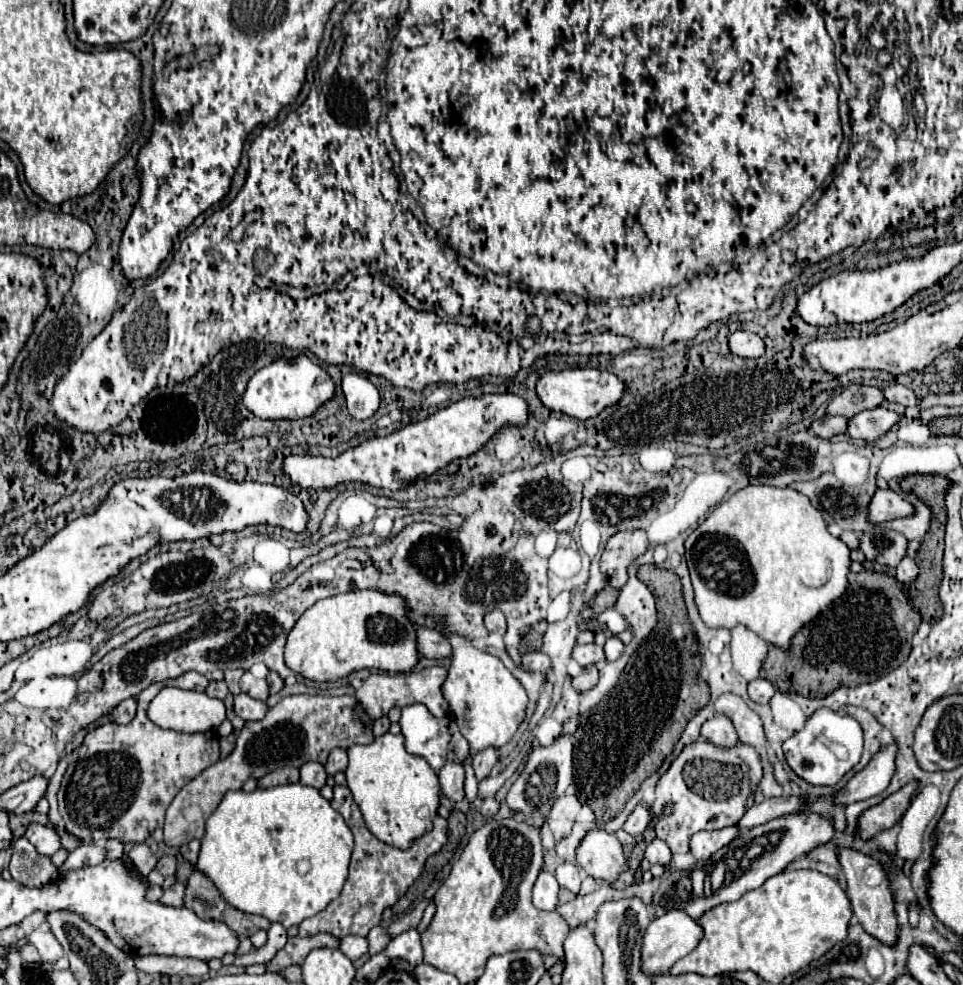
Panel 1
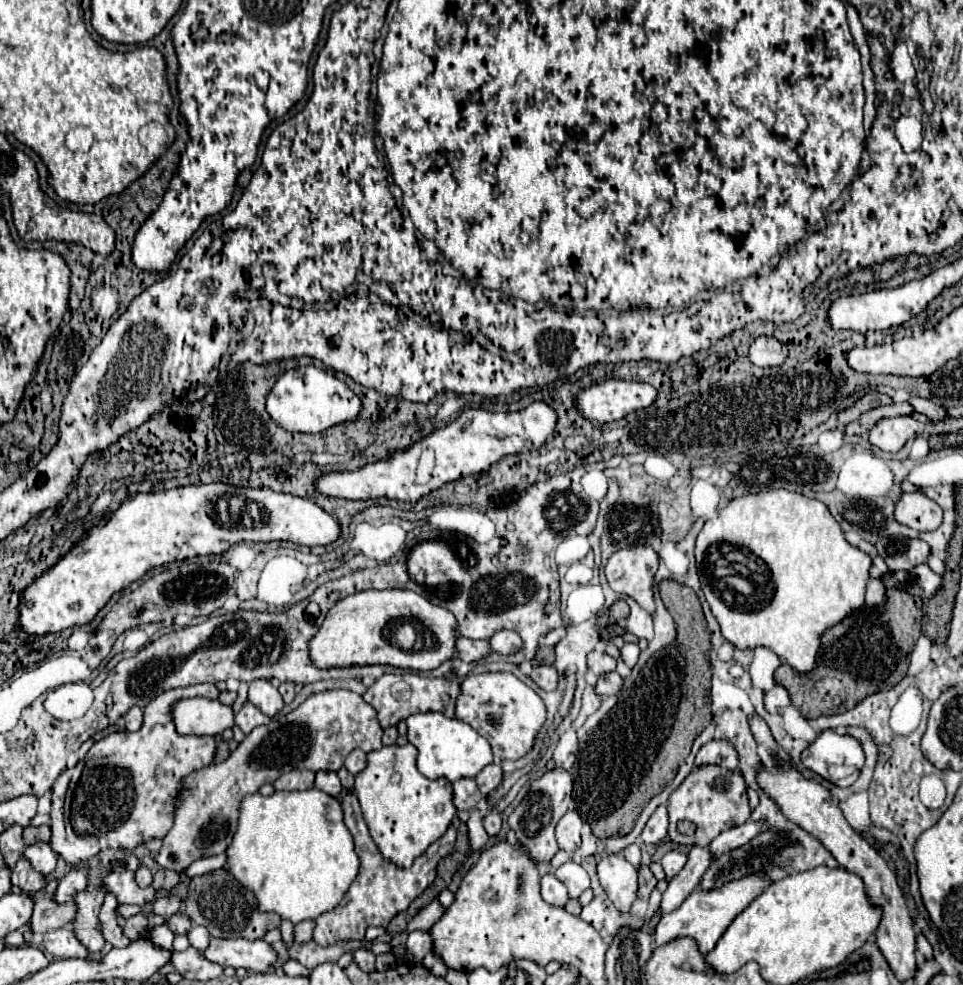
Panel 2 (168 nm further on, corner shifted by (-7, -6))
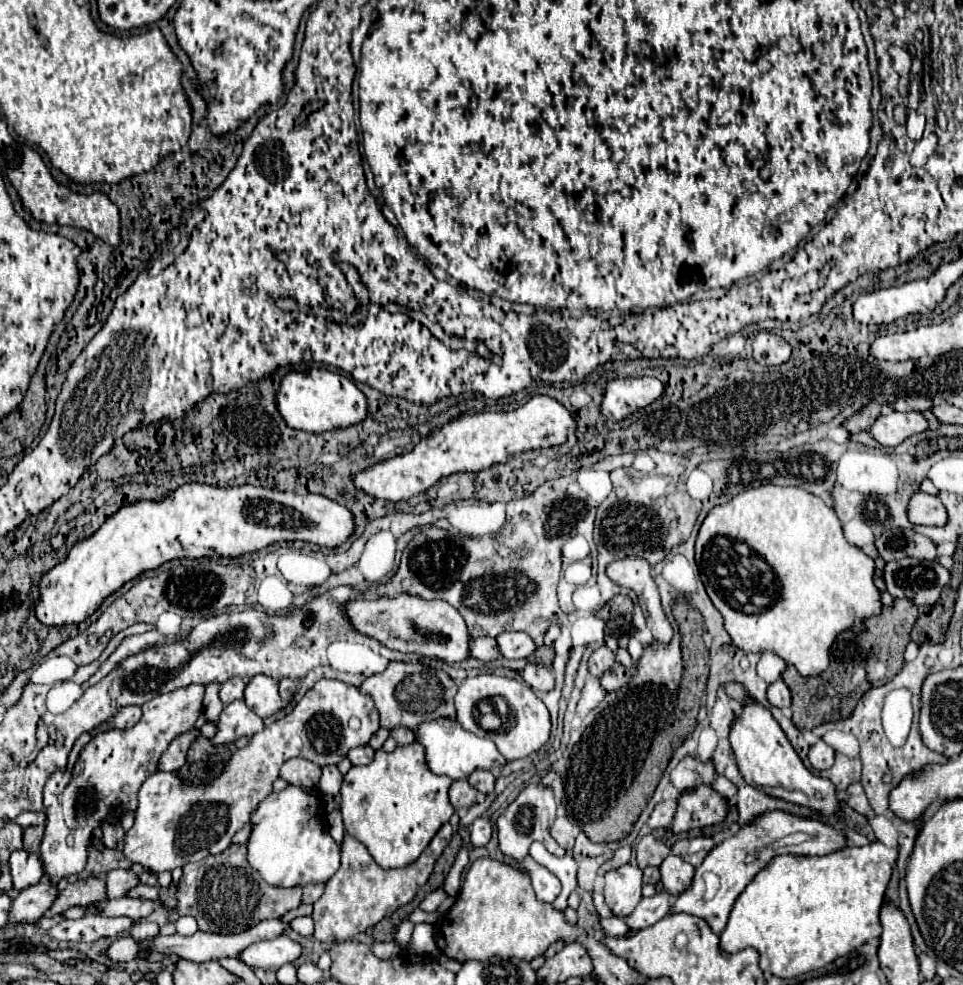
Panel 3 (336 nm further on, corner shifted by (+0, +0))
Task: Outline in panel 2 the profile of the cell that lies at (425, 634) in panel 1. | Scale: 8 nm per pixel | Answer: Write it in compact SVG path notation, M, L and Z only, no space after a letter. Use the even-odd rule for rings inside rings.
M458 637L458 641L456 641L456 657L466 663L484 659L490 653L492 653L492 647L488 645L488 641L474 641L474 639L466 639L466 637Z

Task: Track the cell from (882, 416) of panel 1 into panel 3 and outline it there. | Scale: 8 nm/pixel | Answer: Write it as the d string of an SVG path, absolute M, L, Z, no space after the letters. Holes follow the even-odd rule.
M885 411L877 417L871 425L869 435L879 441L883 447L897 447L907 437L921 433L927 429L927 421L921 413L899 413L899 411Z

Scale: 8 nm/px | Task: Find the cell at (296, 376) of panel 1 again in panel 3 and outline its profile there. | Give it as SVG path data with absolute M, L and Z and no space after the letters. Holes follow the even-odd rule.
M311 369L307 373L289 371L277 389L275 405L279 415L291 429L323 433L337 427L349 427L367 417L367 399L349 377L327 369Z

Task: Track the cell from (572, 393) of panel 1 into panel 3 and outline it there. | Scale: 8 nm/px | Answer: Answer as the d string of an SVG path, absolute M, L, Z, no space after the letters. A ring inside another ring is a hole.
M655 377L637 379L613 379L607 383L601 415L611 421L621 421L633 411L657 401L663 395L663 383Z

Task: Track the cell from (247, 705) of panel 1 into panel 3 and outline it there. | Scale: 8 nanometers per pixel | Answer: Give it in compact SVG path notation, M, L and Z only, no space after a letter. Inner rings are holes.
M243 699L229 703L219 715L219 733L211 739L215 745L235 741L239 735L253 735L263 729L263 719L255 715Z

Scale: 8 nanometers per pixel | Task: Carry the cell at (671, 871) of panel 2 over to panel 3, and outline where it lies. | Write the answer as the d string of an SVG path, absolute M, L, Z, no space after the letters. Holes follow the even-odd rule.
M669 853L663 859L659 871L661 871L661 883L665 885L665 889L671 895L679 895L691 883L691 877L695 873L695 867L689 865L687 861L683 861L679 855Z

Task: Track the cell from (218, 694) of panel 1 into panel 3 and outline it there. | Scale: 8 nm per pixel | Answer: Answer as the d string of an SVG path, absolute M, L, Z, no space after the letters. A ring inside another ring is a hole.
M233 677L233 679L225 681L225 683L221 683L219 697L227 705L227 703L231 703L235 699L241 699L243 697L243 689L245 689L245 683L239 677Z

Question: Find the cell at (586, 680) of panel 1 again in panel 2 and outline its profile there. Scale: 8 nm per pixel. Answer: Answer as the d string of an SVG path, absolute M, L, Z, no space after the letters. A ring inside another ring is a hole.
M616 671L602 675L602 677L598 679L598 683L596 683L596 693L598 693L600 697L616 695L620 689L622 689L622 677L620 677Z

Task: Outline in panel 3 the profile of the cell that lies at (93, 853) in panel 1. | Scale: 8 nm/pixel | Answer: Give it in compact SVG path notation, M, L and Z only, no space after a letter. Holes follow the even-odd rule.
M41 879L37 885L31 885L19 893L13 901L11 917L13 923L35 923L57 899L59 885L51 879Z

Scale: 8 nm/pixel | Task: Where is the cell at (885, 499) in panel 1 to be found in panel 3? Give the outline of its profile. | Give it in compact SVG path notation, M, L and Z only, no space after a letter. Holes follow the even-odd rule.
M917 491L909 499L907 517L913 525L945 525L947 523L947 511L943 509L943 503L927 493Z

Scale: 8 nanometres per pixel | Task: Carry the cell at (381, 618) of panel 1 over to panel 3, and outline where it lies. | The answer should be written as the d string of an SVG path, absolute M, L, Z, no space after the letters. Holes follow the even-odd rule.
M401 593L397 597L377 597L371 601L355 599L343 605L343 615L357 633L377 639L387 649L419 653L423 657L435 657L447 663L459 663L469 657L467 645L471 637L467 633L467 625L459 611L445 601L427 601L409 593Z

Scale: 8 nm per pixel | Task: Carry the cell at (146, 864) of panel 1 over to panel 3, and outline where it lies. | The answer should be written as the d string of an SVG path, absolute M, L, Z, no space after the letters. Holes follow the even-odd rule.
M115 869L105 875L107 883L107 899L119 899L123 897L129 889L139 885L139 877L131 869Z

